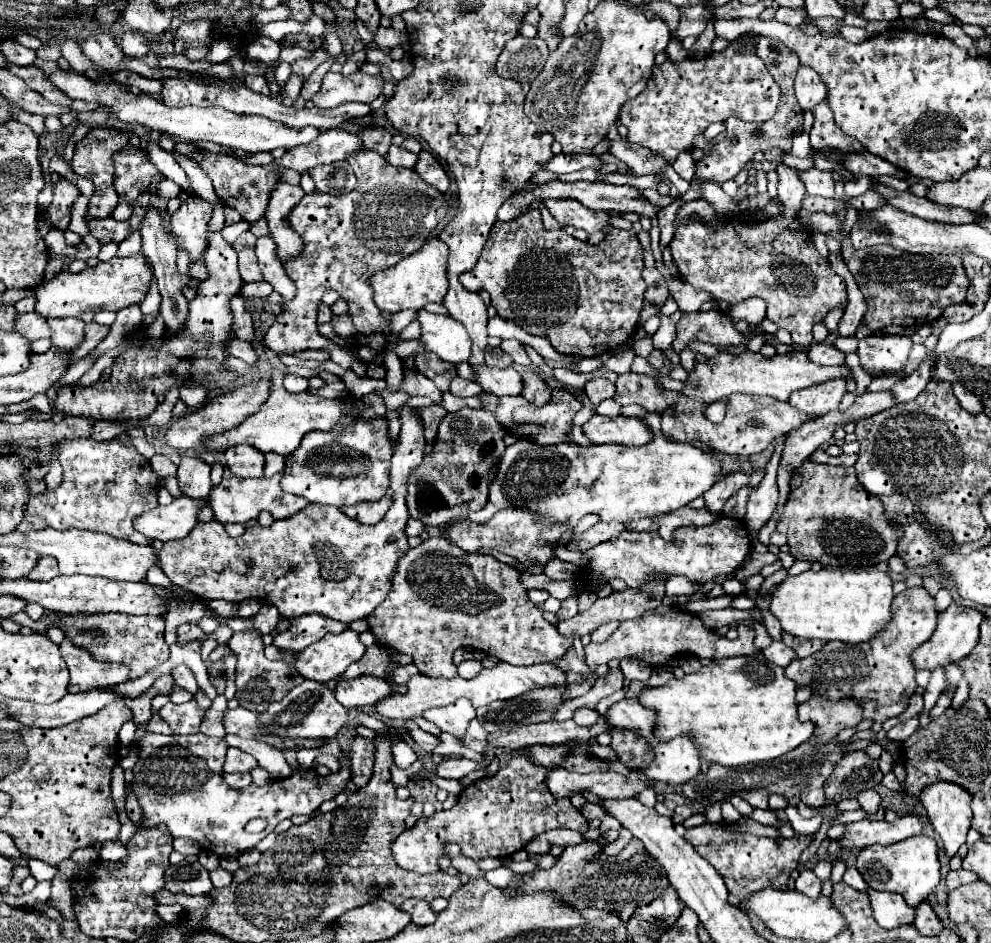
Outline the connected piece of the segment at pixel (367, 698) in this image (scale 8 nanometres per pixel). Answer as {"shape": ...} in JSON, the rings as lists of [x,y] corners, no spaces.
{"shape":[[[359,675],[337,683],[335,695],[341,705],[373,705],[389,695],[389,683],[375,675]]]}

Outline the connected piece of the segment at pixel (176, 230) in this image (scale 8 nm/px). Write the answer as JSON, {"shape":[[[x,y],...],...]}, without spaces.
{"shape":[[[193,197],[193,199],[187,199],[177,209],[177,213],[171,217],[171,223],[169,223],[171,225],[169,237],[177,243],[177,247],[189,253],[191,265],[187,275],[197,281],[205,281],[209,277],[203,255],[205,255],[204,245],[207,245],[204,241],[207,239],[205,225],[209,223],[211,211],[213,211],[211,203],[207,203],[205,199]]]}

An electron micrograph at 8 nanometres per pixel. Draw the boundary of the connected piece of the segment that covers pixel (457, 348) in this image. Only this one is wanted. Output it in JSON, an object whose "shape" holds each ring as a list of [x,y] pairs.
{"shape":[[[421,309],[419,323],[420,339],[425,351],[434,352],[437,357],[453,365],[467,361],[467,357],[471,355],[471,339],[467,335],[467,329],[459,321],[453,321],[453,317],[449,315],[427,313],[425,309]]]}

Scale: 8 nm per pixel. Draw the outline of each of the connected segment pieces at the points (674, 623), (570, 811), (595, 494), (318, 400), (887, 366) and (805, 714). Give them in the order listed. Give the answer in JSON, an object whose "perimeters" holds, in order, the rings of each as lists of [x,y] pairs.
{"perimeters":[[[[675,605],[655,609],[653,619],[649,615],[633,619],[633,621],[623,621],[621,627],[601,645],[589,643],[585,647],[585,661],[591,669],[597,669],[599,665],[611,661],[611,659],[623,659],[623,657],[633,657],[649,663],[651,667],[661,667],[669,659],[677,657],[679,653],[691,653],[697,655],[699,659],[725,659],[725,657],[741,657],[741,655],[751,655],[757,653],[753,647],[753,637],[755,631],[747,623],[739,623],[739,637],[735,641],[729,641],[727,637],[719,637],[717,631],[709,631],[701,619],[695,613],[683,611]]],[[[495,749],[495,753],[507,753],[499,757],[499,771],[493,777],[479,779],[465,787],[449,811],[439,811],[431,819],[421,817],[415,827],[407,829],[403,837],[393,843],[393,857],[399,867],[415,873],[437,873],[437,861],[443,857],[447,843],[461,845],[465,857],[475,861],[485,857],[509,857],[523,849],[533,837],[547,829],[583,829],[587,819],[571,805],[569,799],[555,799],[547,793],[543,777],[549,769],[535,769],[527,757],[511,757],[511,749]]],[[[631,404],[623,406],[621,414],[642,418],[654,433],[653,441],[641,447],[615,443],[585,447],[577,443],[537,445],[529,439],[521,439],[505,449],[497,465],[493,499],[489,499],[485,509],[469,513],[469,519],[473,523],[487,523],[497,511],[519,507],[535,513],[539,521],[565,523],[569,529],[575,529],[579,519],[589,513],[599,515],[599,519],[607,523],[627,523],[679,509],[725,477],[715,455],[707,455],[687,443],[665,441],[659,429],[659,413],[647,412],[640,405]]],[[[271,375],[273,381],[273,391],[269,395],[269,399],[259,407],[257,413],[249,415],[243,423],[239,423],[233,429],[227,429],[219,435],[213,435],[209,439],[205,439],[205,447],[211,451],[227,451],[235,445],[247,443],[251,447],[255,447],[261,453],[279,453],[279,455],[291,455],[297,447],[299,441],[303,439],[305,433],[309,431],[327,431],[331,429],[335,423],[345,423],[351,425],[351,421],[355,421],[357,417],[361,419],[373,419],[373,417],[385,417],[385,403],[379,395],[371,393],[363,397],[365,407],[361,409],[361,413],[357,415],[357,407],[353,407],[353,411],[349,415],[343,415],[343,403],[339,399],[323,399],[317,395],[309,395],[309,393],[289,393],[283,387],[283,381],[277,375]]],[[[865,337],[859,341],[859,361],[867,375],[881,377],[889,373],[899,373],[907,365],[911,351],[909,337]]],[[[811,695],[807,703],[799,707],[799,721],[809,721],[815,725],[813,737],[817,741],[829,743],[845,727],[855,727],[861,721],[863,709],[851,699],[829,701],[823,697]]]]}

